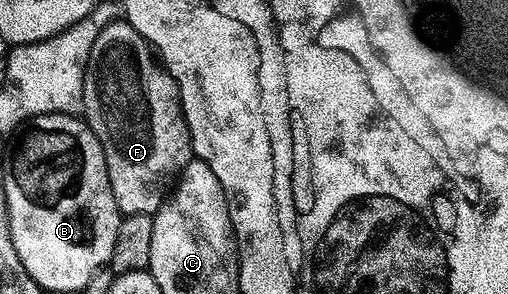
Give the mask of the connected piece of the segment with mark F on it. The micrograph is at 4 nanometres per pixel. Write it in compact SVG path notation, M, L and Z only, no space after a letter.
M121 18L107 24L94 38L94 46L84 67L83 119L87 120L99 138L106 154L106 170L114 202L124 215L146 214L152 216L163 206L174 181L193 159L192 135L180 104L180 85L170 75L163 63L158 62L148 41Z

